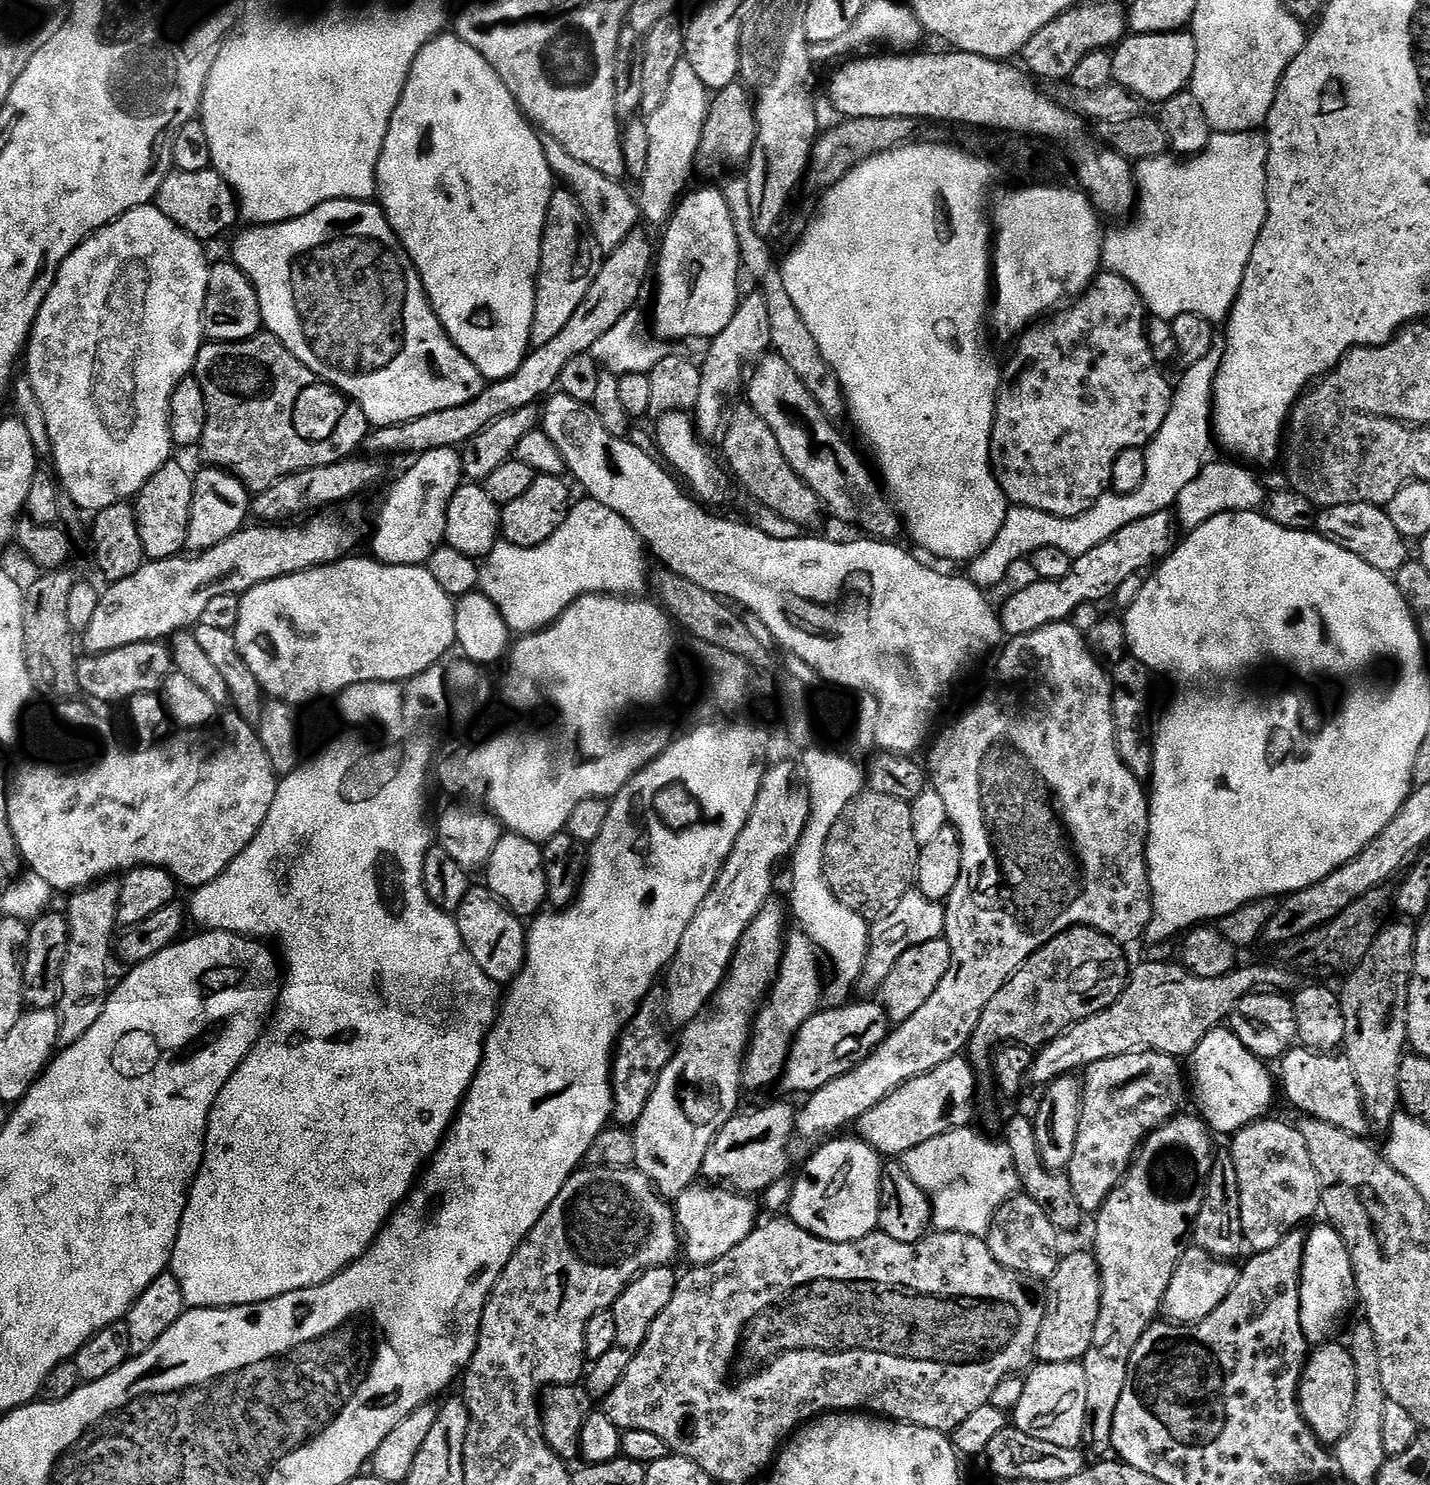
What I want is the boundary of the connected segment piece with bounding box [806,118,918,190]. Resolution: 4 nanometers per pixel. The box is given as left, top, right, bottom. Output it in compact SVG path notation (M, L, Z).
M854 118L841 119L832 129L821 131L816 144L812 147L812 159L806 173L821 190L834 187L850 170L872 156L888 152L892 148L909 143L918 128L917 121L906 118Z

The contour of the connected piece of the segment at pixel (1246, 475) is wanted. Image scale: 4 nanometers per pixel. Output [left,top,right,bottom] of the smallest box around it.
[1174,462,1266,530]

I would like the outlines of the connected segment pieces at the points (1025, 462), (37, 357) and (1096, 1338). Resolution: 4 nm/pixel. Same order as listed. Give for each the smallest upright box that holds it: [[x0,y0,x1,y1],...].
[[990,270,1174,518],[26,203,210,514],[1080,1114,1214,1458]]

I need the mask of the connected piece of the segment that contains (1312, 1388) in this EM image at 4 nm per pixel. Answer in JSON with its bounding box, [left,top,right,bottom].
[1298,1342,1354,1446]

